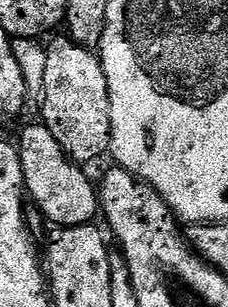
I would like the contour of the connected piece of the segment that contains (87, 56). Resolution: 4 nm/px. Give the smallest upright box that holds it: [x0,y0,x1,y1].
[40,34,111,166]

